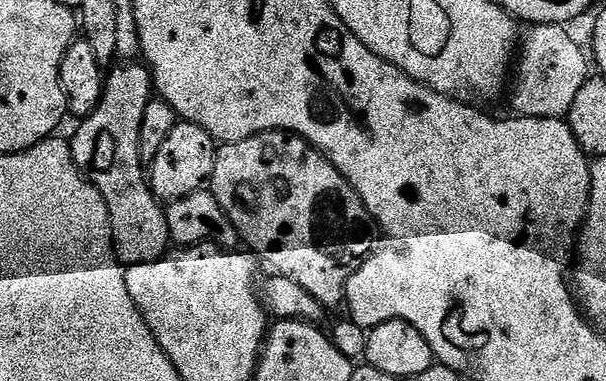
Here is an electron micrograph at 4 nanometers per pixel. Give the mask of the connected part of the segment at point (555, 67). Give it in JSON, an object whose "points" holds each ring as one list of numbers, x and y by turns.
{"points":[[566,25,531,26,524,38,522,35,521,53,517,58,519,79,515,82,515,95,511,98,511,106,515,109,512,111,516,115,566,119,569,108,573,108,577,92,581,92,589,77,589,54,575,43,574,36,567,30,570,29]]}

